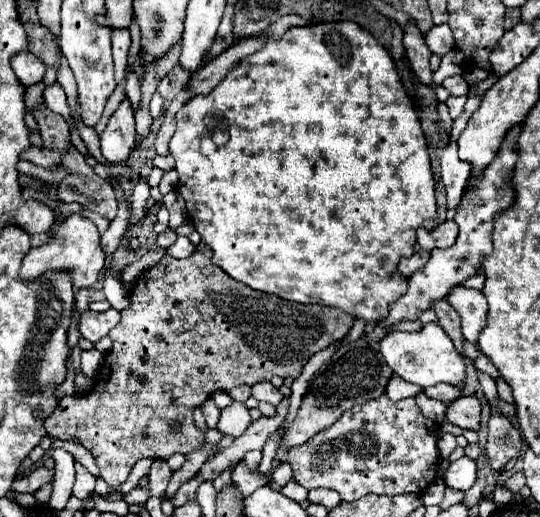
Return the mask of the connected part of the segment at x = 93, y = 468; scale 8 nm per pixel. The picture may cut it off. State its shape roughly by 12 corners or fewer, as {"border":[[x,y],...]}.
{"border":[[49,437],[53,448],[71,453],[94,477],[101,477],[91,453],[72,442]]}

